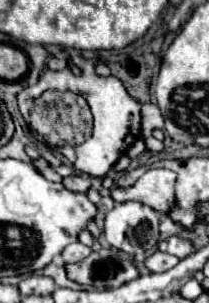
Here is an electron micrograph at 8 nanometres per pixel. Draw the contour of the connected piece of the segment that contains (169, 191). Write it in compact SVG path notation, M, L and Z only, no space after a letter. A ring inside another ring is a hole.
M150 169L146 171L132 187L120 189L116 187L112 191L112 199L118 203L126 201L140 201L152 209L156 209L160 215L170 213L174 207L174 173L168 169Z

